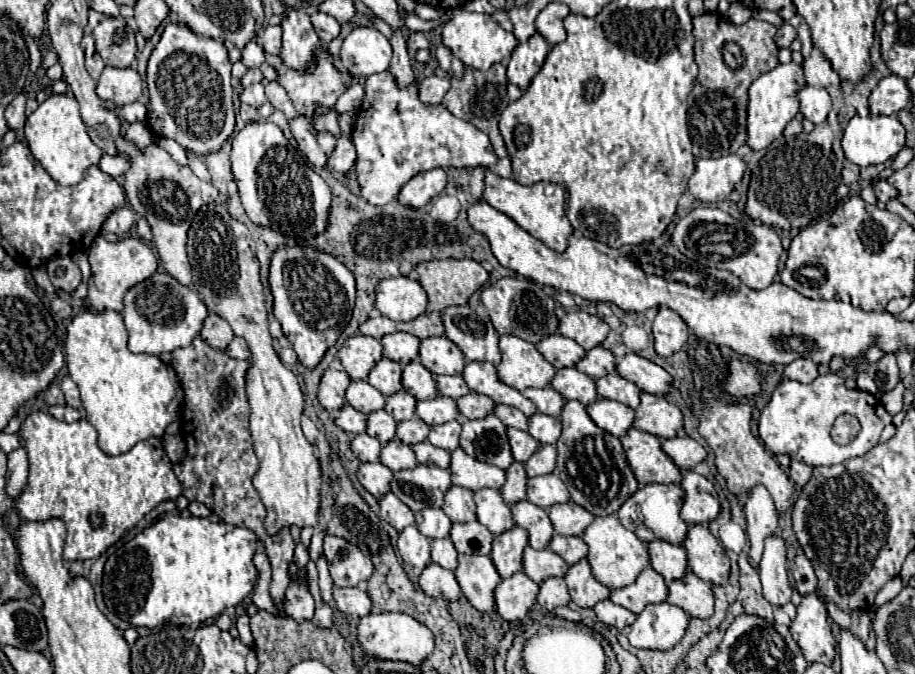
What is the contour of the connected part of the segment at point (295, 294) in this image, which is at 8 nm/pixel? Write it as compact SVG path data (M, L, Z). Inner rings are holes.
M283 245L283 247L277 247L271 255L267 283L273 295L273 315L281 323L285 337L291 341L299 361L309 369L315 367L321 361L323 353L337 341L337 337L349 323L349 317L355 305L353 273L331 253L325 253L307 245Z

